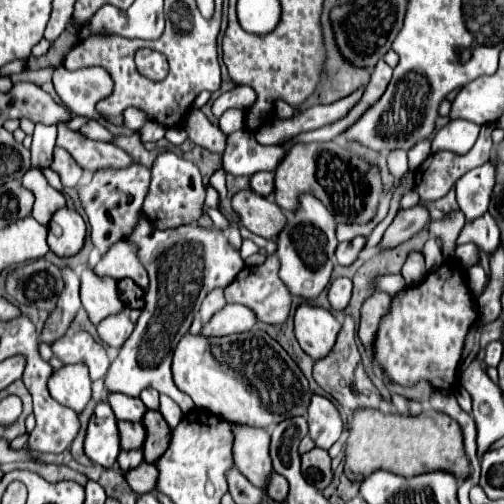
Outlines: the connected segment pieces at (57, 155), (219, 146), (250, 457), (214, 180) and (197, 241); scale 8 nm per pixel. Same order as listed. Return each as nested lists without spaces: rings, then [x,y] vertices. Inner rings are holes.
[[[54,149],[54,161],[50,163],[50,169],[60,175],[64,187],[76,187],[82,177],[80,165],[70,157],[70,153],[66,153],[66,149]]]
[[[190,111],[186,121],[184,121],[184,129],[190,137],[190,141],[194,141],[196,145],[222,155],[226,149],[226,139],[228,135],[214,123],[210,123],[206,117],[202,117],[202,111]]]
[[[248,425],[234,427],[234,465],[252,485],[264,493],[270,483],[270,473],[274,473],[268,445],[270,435],[266,429]]]
[[[223,168],[213,172],[209,179],[209,184],[214,187],[220,196],[221,202],[227,199],[226,172]]]
[[[140,211],[138,225],[126,241],[136,247],[138,259],[142,259],[142,265],[150,275],[150,287],[146,291],[146,307],[142,309],[134,333],[124,343],[106,373],[106,391],[138,397],[142,389],[154,387],[158,389],[158,393],[172,397],[186,415],[195,405],[172,381],[170,361],[174,347],[180,337],[190,329],[192,319],[200,311],[204,297],[216,287],[228,287],[242,271],[244,259],[238,251],[230,247],[226,235],[218,229],[184,225],[162,231],[150,225],[150,219],[146,219],[144,211]]]

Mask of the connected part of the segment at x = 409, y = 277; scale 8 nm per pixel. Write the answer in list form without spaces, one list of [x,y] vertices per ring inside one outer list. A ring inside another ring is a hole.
[[[412,251],[402,267],[402,277],[406,279],[408,285],[418,285],[426,275],[426,265],[424,265],[424,255],[418,251]]]

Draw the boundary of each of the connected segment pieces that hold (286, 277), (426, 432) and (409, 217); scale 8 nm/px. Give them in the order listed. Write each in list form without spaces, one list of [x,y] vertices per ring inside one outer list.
[[[302,195],[300,209],[296,213],[288,213],[288,223],[278,235],[276,243],[276,255],[280,259],[280,279],[284,281],[284,285],[290,289],[292,295],[298,295],[302,299],[316,299],[328,287],[336,263],[336,223],[330,211],[316,197]]]
[[[374,409],[356,411],[350,423],[350,437],[346,441],[344,473],[350,481],[364,481],[378,469],[388,469],[400,477],[416,477],[428,471],[448,471],[462,483],[470,477],[470,461],[464,453],[460,425],[446,413],[434,409],[426,409],[418,417],[402,417],[396,413],[382,415]]]
[[[416,205],[406,211],[398,211],[390,227],[386,229],[382,241],[378,243],[378,251],[390,251],[400,243],[408,241],[412,235],[420,233],[430,223],[430,211],[424,205]]]

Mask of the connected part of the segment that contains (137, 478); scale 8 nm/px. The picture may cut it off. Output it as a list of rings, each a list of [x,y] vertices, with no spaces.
[[[142,463],[140,467],[126,473],[126,481],[136,495],[152,493],[154,485],[158,485],[158,469],[152,463]]]

